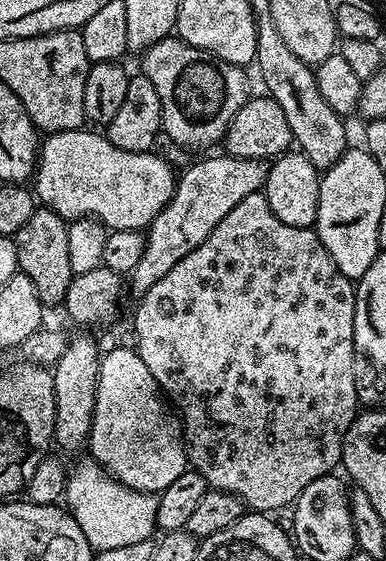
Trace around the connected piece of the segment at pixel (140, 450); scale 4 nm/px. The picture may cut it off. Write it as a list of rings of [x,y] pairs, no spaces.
[[[130,346],[128,347],[115,347],[108,355],[106,352],[99,360],[99,380],[97,381],[97,389],[95,390],[95,417],[91,421],[91,434],[89,436],[89,451],[91,447],[90,458],[98,463],[108,475],[118,480],[119,483],[124,483],[126,487],[134,491],[158,493],[169,489],[169,485],[173,485],[173,481],[177,481],[177,477],[181,477],[181,473],[189,470],[187,444],[183,441],[183,428],[180,420],[177,418],[176,412],[169,406],[164,392],[159,390],[159,382],[153,377],[153,373],[149,373],[149,365],[145,365],[145,361],[141,361],[138,350],[132,349]]]

